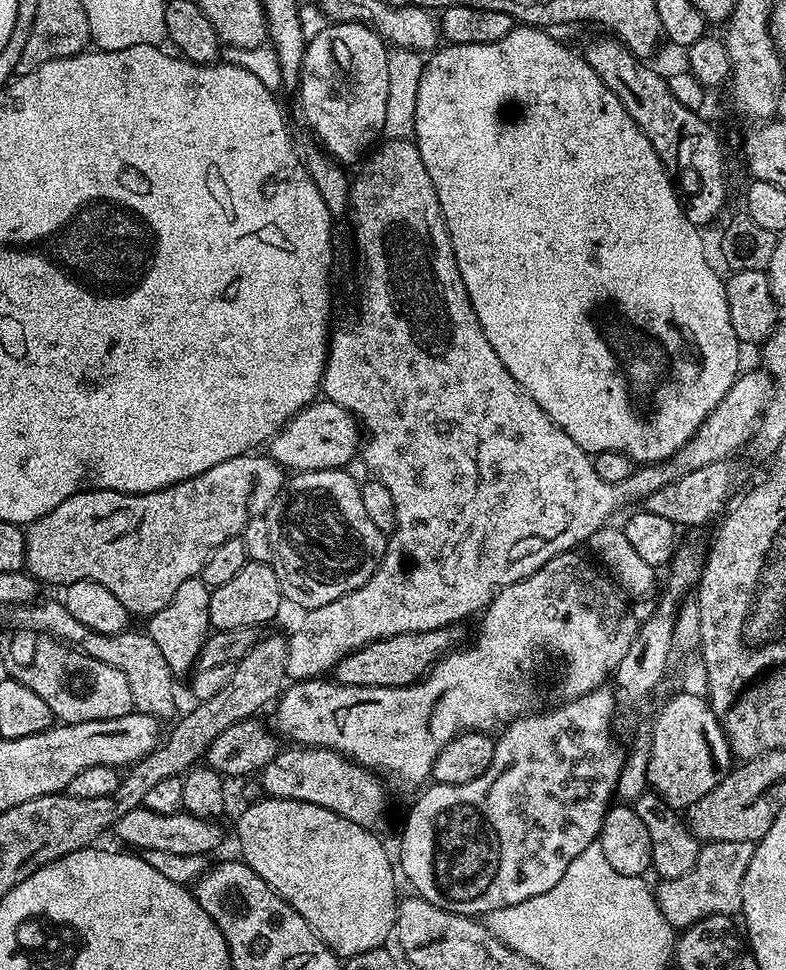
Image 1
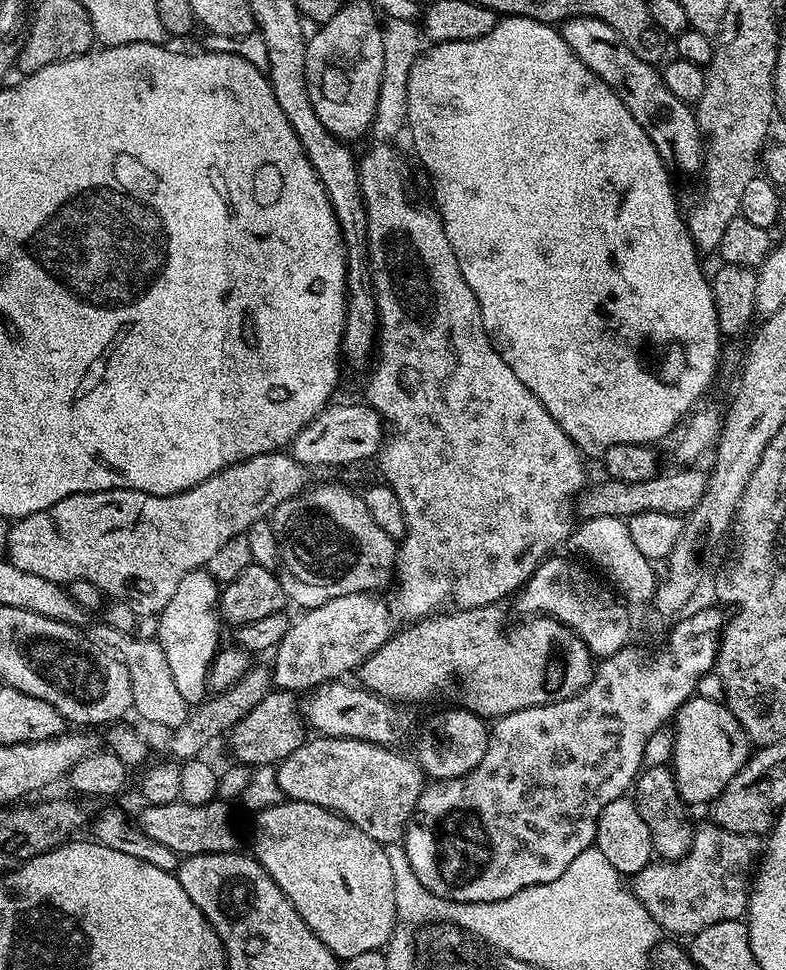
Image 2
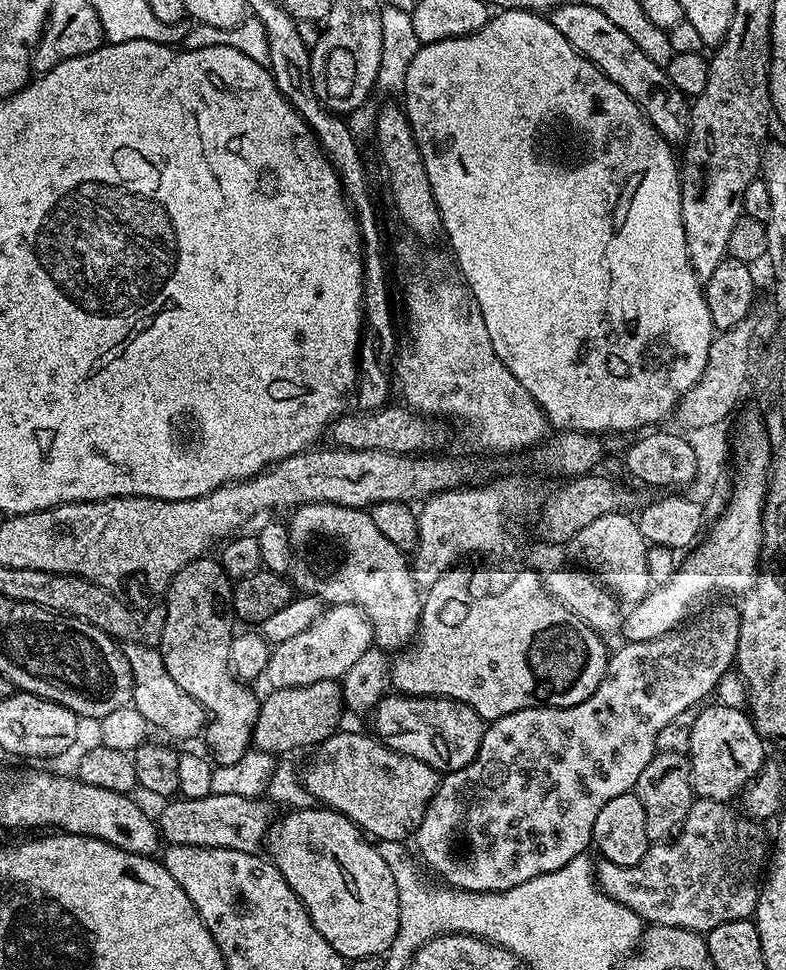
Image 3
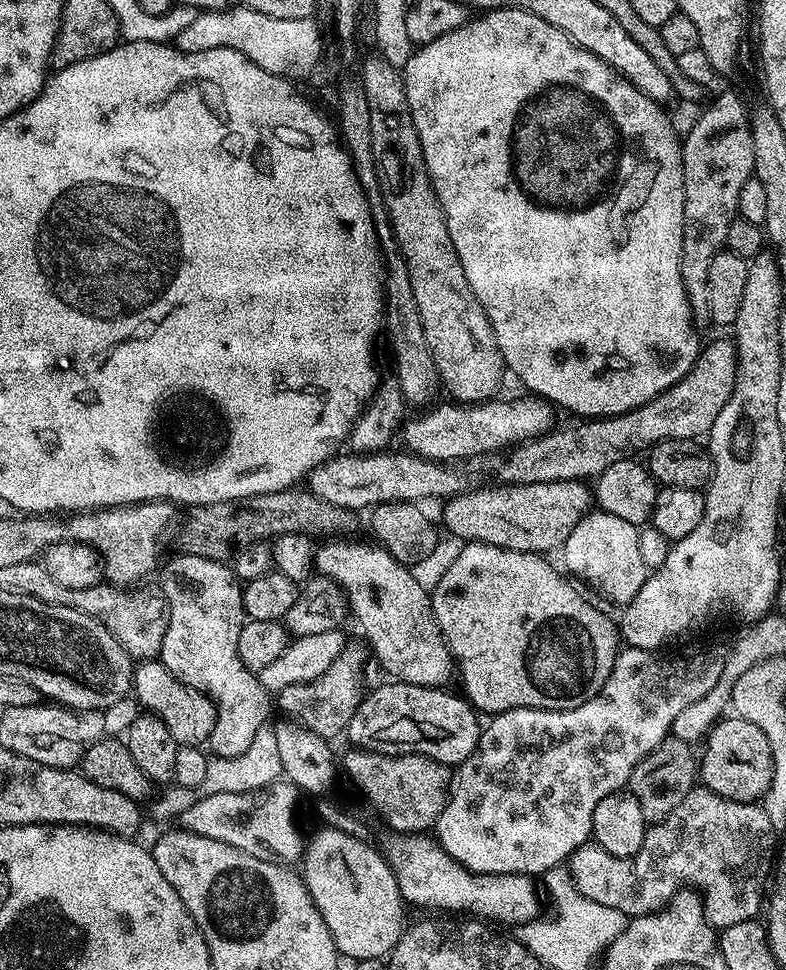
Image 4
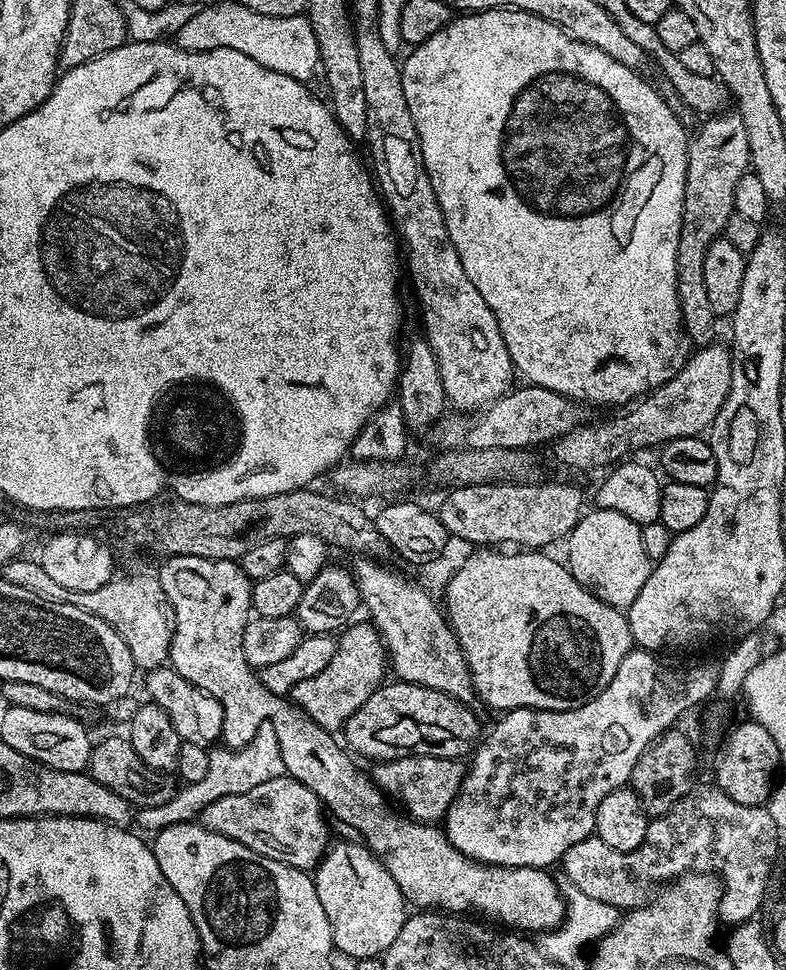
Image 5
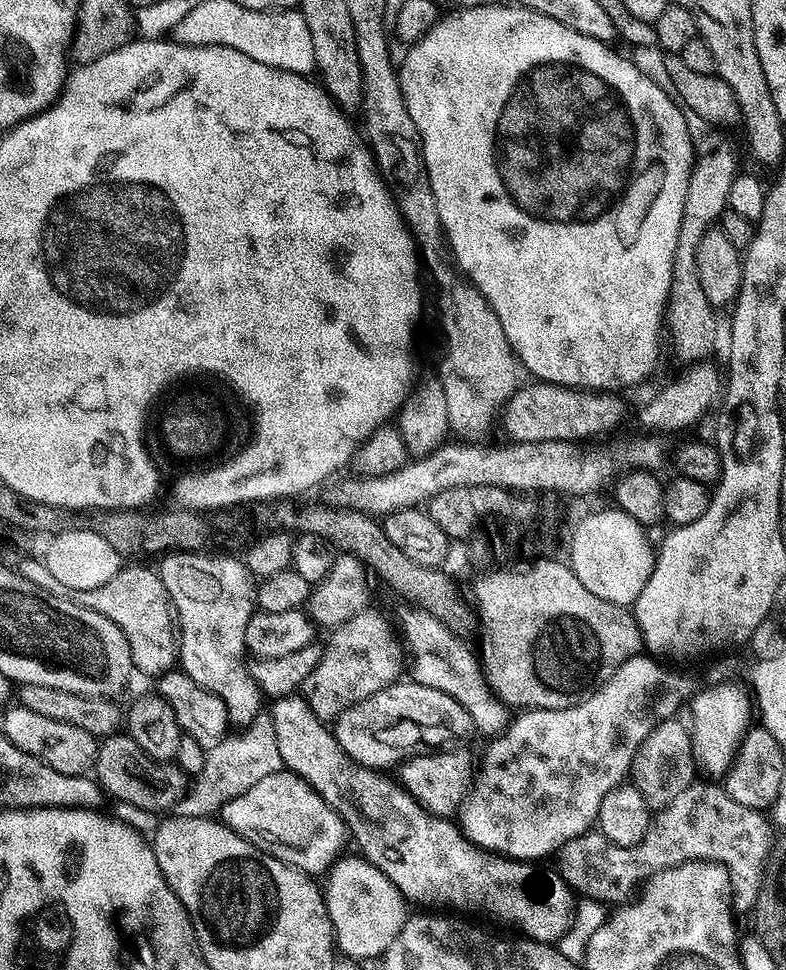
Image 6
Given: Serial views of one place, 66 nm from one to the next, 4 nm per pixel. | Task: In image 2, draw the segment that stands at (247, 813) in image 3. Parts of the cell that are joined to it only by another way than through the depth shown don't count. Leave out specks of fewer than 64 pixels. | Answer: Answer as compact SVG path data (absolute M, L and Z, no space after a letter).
M223 799L211 800L202 806L190 806L183 802L175 804L148 804L138 814L138 827L154 842L170 846L177 856L197 856L203 852L231 852L237 847L236 832L232 829L232 812Z

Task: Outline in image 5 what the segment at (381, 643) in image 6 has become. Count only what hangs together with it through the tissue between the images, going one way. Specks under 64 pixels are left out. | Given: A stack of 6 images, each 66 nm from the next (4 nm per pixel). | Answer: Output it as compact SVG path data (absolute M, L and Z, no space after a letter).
M349 623L339 633L330 662L326 662L326 666L318 670L314 678L298 682L290 693L291 703L302 709L311 720L318 722L318 726L333 734L343 729L345 720L349 720L364 705L366 698L370 698L370 694L374 694L386 680L386 653L379 632L371 623L356 623Z

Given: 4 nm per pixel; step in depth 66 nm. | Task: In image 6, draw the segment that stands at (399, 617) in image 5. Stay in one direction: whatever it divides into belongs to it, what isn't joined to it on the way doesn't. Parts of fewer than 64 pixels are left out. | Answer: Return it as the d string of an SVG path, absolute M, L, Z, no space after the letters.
M408 610L404 616L404 632L402 628L402 638L410 649L410 672L412 668L411 679L422 686L430 686L442 690L442 694L450 694L450 698L454 698L454 702L458 702L458 706L462 706L462 710L466 710L466 714L470 714L472 719L472 727L477 733L488 736L487 738L495 738L508 727L510 723L509 705L503 703L500 697L493 692L489 686L488 680L484 676L484 669L481 661L467 648L465 641L461 637L455 636L452 631L446 627L438 618L434 618L431 614L423 610Z

